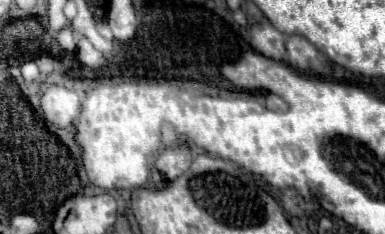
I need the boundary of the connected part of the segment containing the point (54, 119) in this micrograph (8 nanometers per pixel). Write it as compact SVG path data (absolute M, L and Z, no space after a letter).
M48 86L42 94L40 104L46 122L56 128L68 128L80 112L78 94L62 86Z

